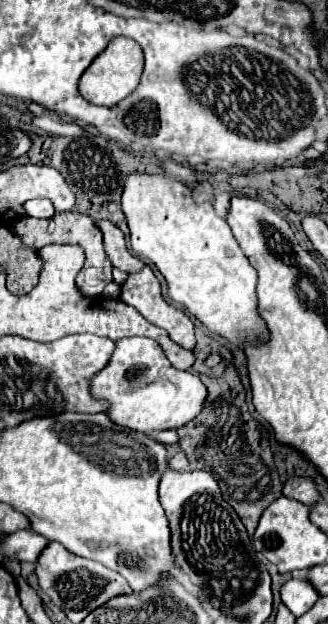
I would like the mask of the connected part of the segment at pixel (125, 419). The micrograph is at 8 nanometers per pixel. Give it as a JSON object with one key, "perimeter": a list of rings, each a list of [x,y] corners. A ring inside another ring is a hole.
{"perimeter":[[[128,337],[116,341],[112,361],[90,381],[94,399],[108,401],[106,415],[112,423],[152,435],[154,431],[178,429],[192,421],[206,399],[206,387],[198,375],[172,367],[160,345],[146,337]]]}

